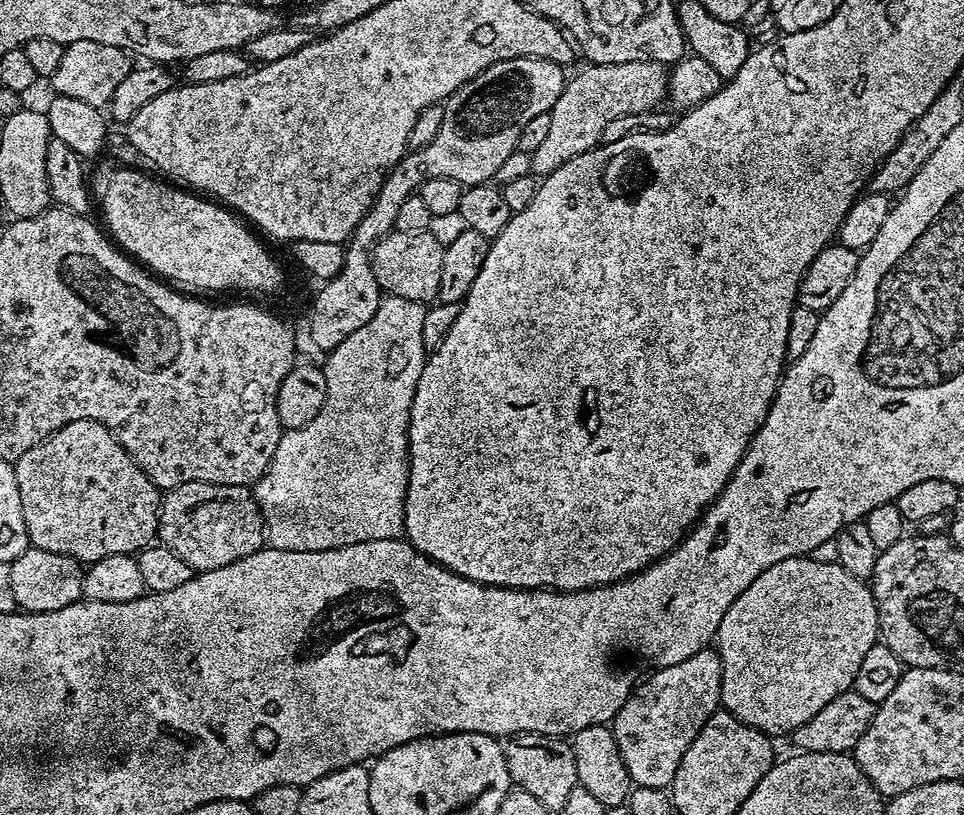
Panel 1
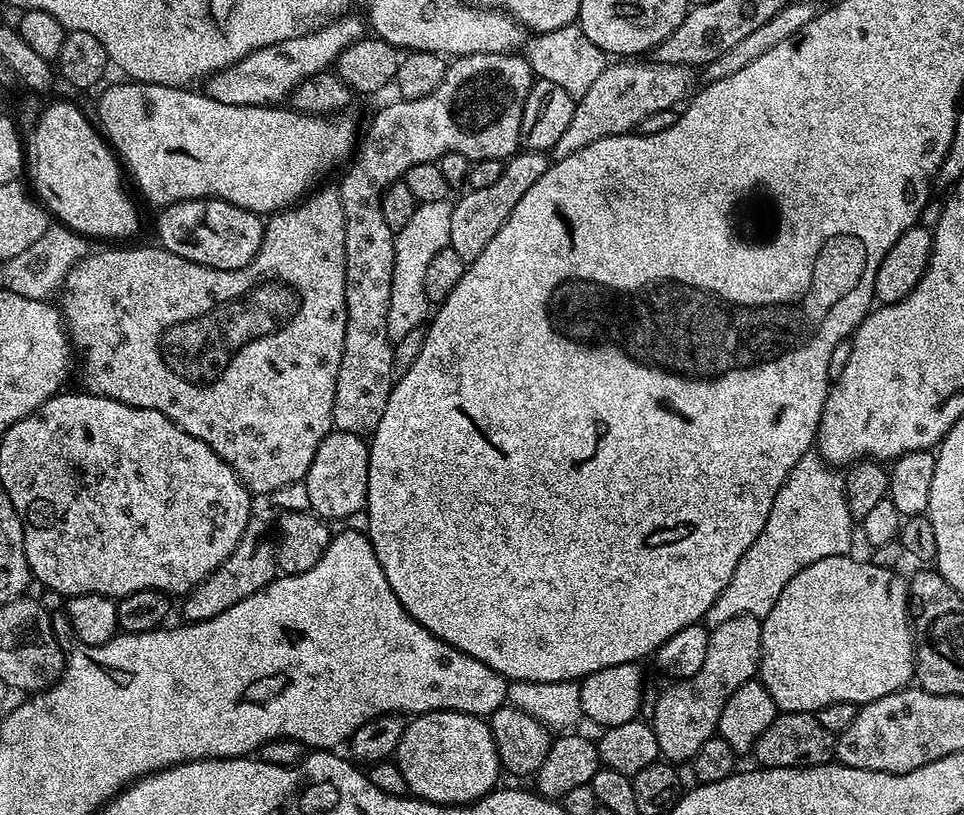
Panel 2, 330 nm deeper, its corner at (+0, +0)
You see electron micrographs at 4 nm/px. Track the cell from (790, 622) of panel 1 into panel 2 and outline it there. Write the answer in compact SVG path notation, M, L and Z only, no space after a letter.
M855 555L822 558L822 562L814 562L814 566L806 566L790 582L786 582L786 590L778 594L778 602L774 602L774 610L762 617L762 646L760 647L760 683L770 690L770 698L774 698L780 712L811 712L820 711L822 706L830 706L834 702L851 702L863 706L882 698L886 694L894 694L900 688L907 688L913 683L916 670L916 649L914 647L914 628L910 623L910 601L908 599L908 580L900 577L899 571L883 568L867 559L855 560Z

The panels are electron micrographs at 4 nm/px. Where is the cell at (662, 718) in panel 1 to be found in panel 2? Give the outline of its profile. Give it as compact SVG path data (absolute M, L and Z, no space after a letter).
M735 616L730 622L711 629L708 633L706 659L702 670L688 680L669 683L652 712L650 723L658 738L660 755L665 761L691 762L702 750L702 742L717 735L722 706L748 680L757 679L760 671L760 647L762 646L761 617Z

